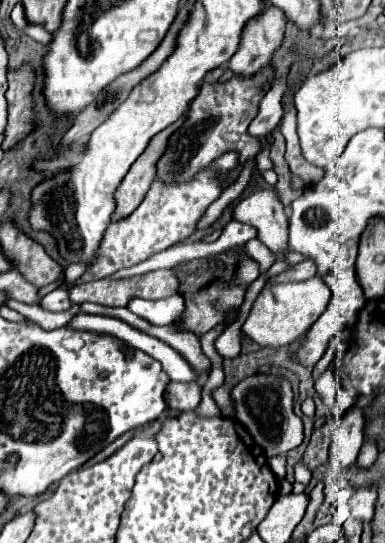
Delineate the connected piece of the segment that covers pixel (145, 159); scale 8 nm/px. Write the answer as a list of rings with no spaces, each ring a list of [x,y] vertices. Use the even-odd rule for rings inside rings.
[[[186,117],[178,119],[172,127],[166,127],[164,131],[160,131],[158,135],[152,137],[152,141],[148,143],[146,151],[136,159],[136,163],[130,167],[128,175],[124,177],[124,181],[120,183],[120,187],[116,189],[116,211],[112,215],[112,219],[120,219],[130,215],[140,201],[144,199],[148,187],[152,185],[154,177],[156,177],[156,163],[160,161],[160,155],[164,155],[166,147],[168,147],[168,135],[172,135],[172,131],[176,131],[176,127],[184,121]]]

